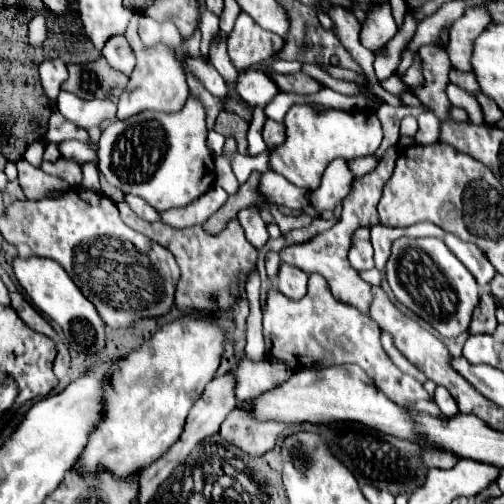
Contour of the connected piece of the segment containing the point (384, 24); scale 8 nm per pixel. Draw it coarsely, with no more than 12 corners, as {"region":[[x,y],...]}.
{"region":[[374,4],[360,32],[370,52],[398,32],[390,4]]}

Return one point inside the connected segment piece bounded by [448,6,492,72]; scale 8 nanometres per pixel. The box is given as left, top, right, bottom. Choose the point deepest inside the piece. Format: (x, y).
(476, 18)

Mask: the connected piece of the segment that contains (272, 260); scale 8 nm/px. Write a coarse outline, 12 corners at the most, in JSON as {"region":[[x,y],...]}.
{"region":[[278,252],[266,254],[266,272],[270,278],[276,276],[280,266]]}

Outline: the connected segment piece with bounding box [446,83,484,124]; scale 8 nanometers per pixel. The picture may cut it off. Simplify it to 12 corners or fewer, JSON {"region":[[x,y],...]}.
{"region":[[453,83],[446,87],[452,105],[463,108],[471,122],[484,124],[476,98]]}

